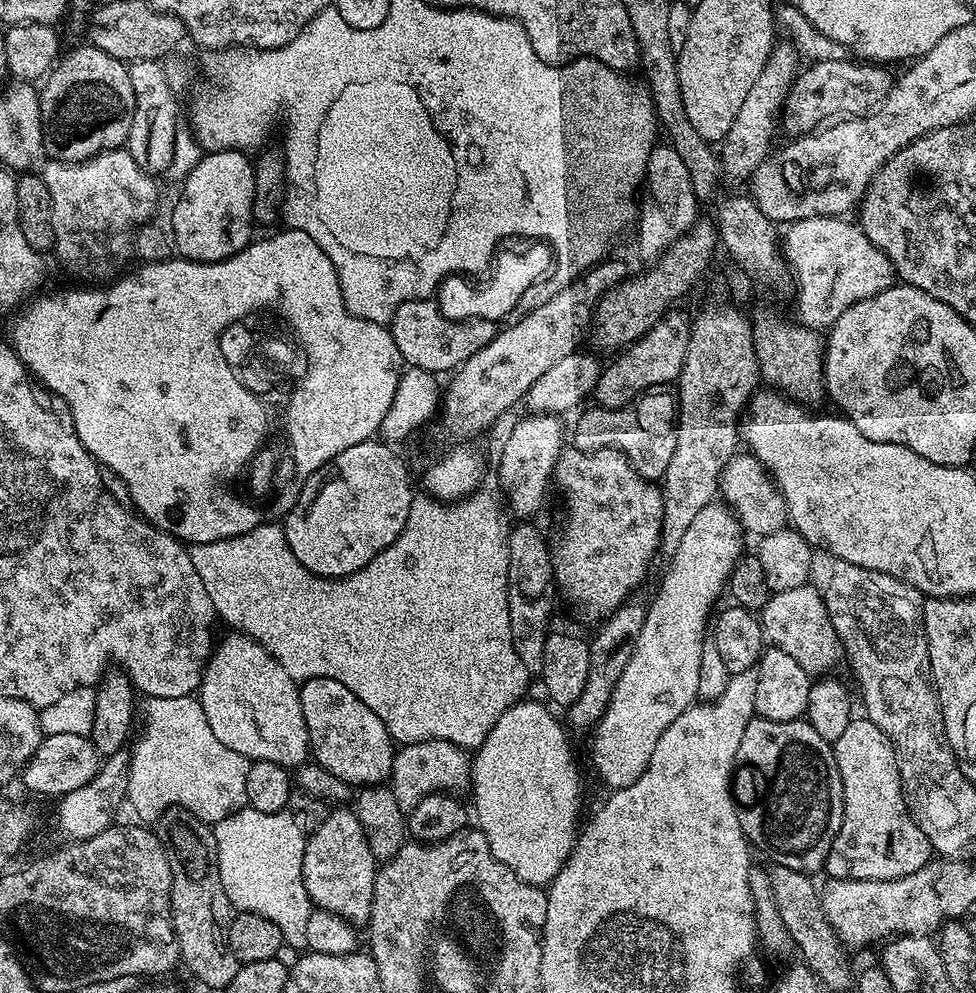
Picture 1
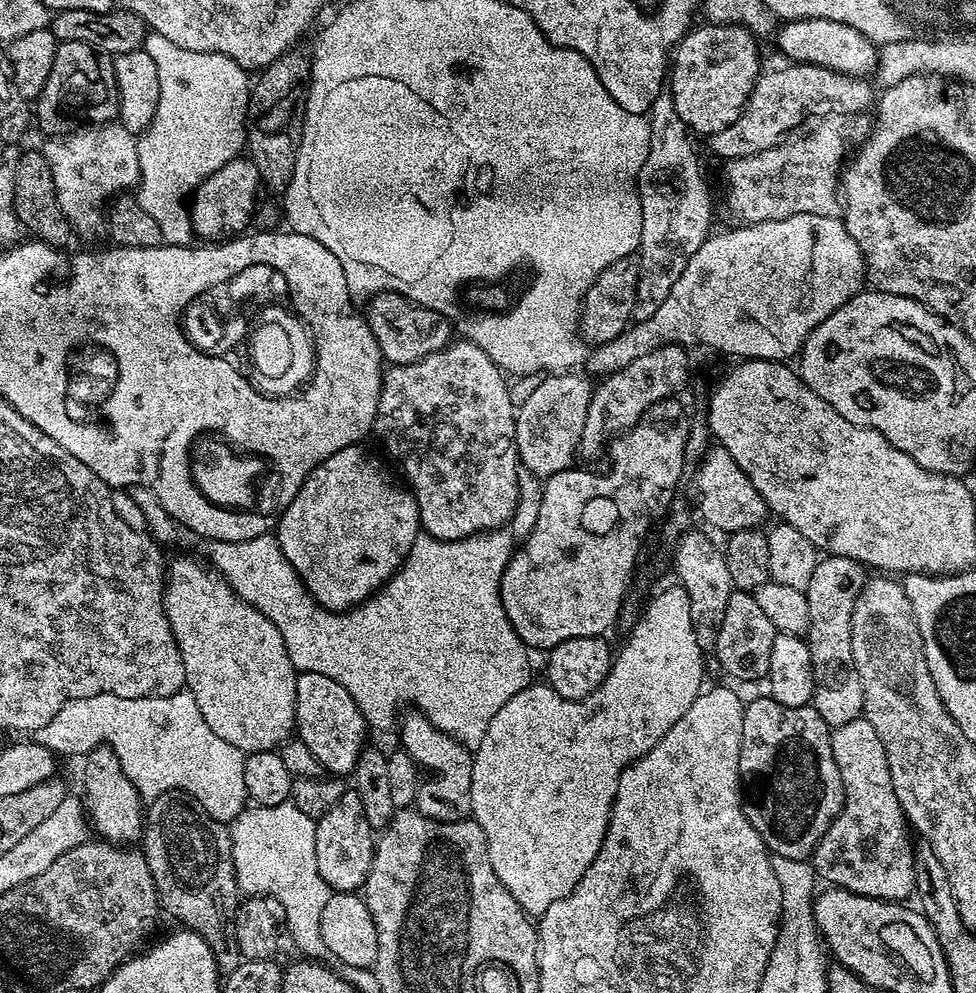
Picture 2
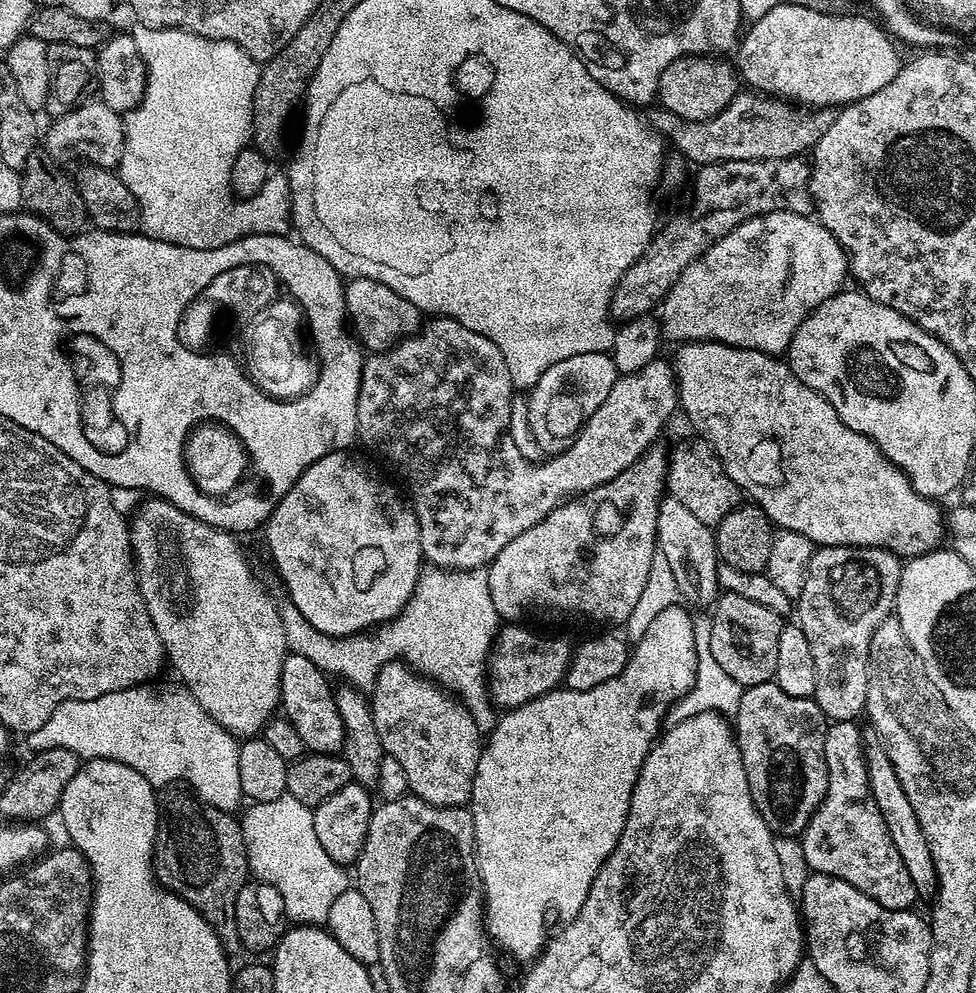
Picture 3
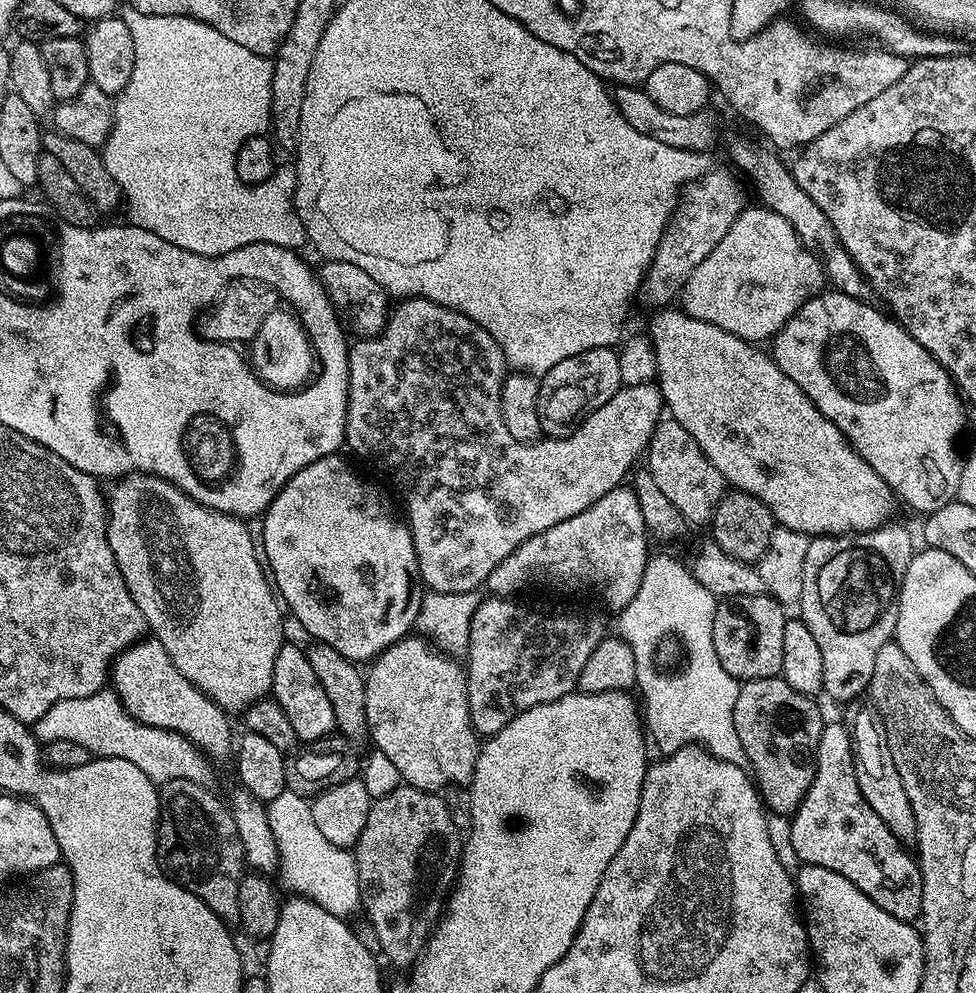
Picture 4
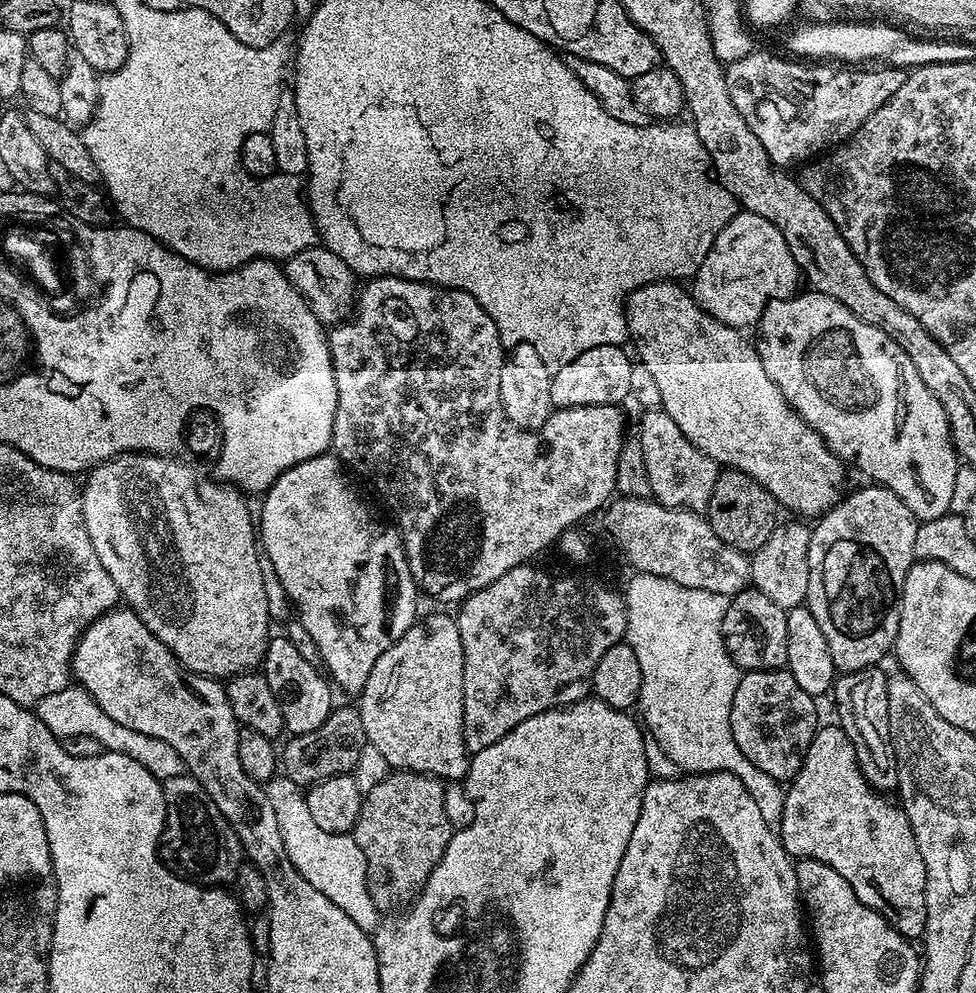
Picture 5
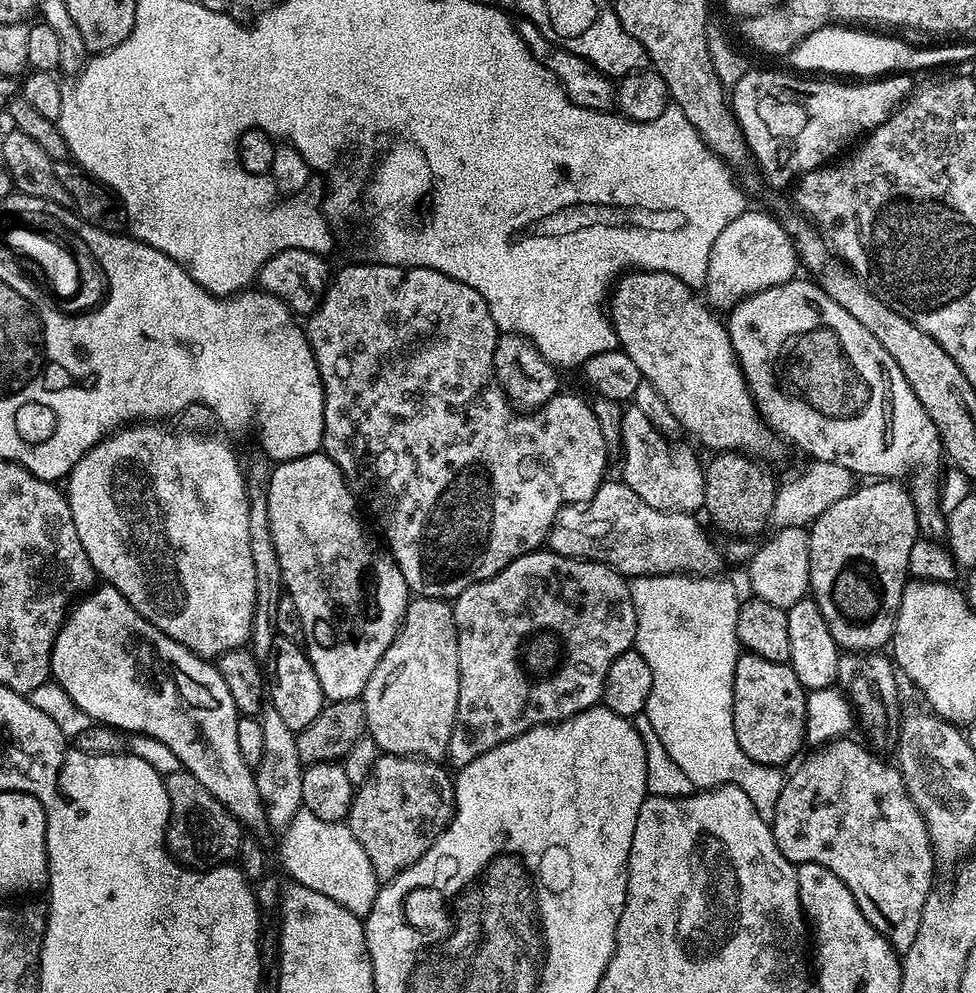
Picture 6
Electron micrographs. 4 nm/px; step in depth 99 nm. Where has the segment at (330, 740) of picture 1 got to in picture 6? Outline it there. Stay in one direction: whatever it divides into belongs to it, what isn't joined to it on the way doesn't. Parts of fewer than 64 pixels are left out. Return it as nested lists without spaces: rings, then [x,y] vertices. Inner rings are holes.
[[[277,634],[262,672],[266,677],[267,703],[274,710],[278,710],[282,722],[286,722],[292,732],[306,730],[306,726],[310,726],[310,722],[318,718],[326,703],[322,686],[318,683],[318,674],[314,674],[314,666],[307,651],[301,645],[295,644],[289,636]]]

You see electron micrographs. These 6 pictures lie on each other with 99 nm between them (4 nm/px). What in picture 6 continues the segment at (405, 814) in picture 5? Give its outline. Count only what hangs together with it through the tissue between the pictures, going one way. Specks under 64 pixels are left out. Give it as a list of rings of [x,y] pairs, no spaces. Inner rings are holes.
[[[382,754],[376,759],[370,778],[355,789],[346,827],[351,836],[358,838],[357,845],[362,846],[377,881],[392,880],[418,862],[452,821],[454,780],[447,771],[440,762]]]

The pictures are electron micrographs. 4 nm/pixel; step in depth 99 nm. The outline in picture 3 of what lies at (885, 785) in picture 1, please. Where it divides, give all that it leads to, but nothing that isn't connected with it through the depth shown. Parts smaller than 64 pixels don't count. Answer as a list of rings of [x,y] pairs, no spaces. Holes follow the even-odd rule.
[[[850,720],[828,724],[824,735],[828,793],[799,837],[802,854],[806,854],[812,872],[842,878],[842,882],[850,882],[854,890],[862,890],[862,894],[887,908],[908,910],[913,907],[912,903],[917,903],[916,887],[902,858],[898,858],[898,850],[890,839],[890,830],[886,830],[886,822],[882,822],[878,806],[872,801],[864,761],[864,738],[858,725]]]

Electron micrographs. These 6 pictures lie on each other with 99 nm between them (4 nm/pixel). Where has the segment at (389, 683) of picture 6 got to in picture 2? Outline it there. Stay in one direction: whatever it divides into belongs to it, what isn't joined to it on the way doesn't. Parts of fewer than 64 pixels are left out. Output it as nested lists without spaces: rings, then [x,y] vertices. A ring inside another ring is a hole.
[[[411,715],[399,721],[399,747],[407,752],[418,766],[424,767],[425,764],[430,771],[436,772],[417,788],[414,801],[415,811],[438,822],[458,822],[469,819],[472,815],[470,774],[472,773],[473,753],[465,744],[458,743],[452,736],[435,728],[425,716]]]

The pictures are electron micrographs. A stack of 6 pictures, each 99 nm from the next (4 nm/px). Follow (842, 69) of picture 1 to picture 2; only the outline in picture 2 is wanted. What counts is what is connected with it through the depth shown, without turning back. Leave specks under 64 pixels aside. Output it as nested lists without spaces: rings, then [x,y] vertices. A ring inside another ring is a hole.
[[[788,62],[785,65],[785,68],[776,68],[773,72],[768,72],[768,70],[761,71],[740,117],[730,126],[726,126],[726,130],[716,132],[712,136],[707,137],[706,144],[708,144],[709,150],[714,155],[721,156],[721,161],[727,162],[734,158],[758,154],[762,150],[770,150],[774,146],[783,144],[786,134],[788,134],[784,132],[798,127],[799,124],[805,123],[804,125],[807,125],[813,118],[826,116],[847,116],[852,118],[855,117],[855,112],[864,112],[868,107],[869,111],[873,107],[874,92],[872,96],[872,88],[867,84],[869,81],[863,76],[842,74],[817,64]]]

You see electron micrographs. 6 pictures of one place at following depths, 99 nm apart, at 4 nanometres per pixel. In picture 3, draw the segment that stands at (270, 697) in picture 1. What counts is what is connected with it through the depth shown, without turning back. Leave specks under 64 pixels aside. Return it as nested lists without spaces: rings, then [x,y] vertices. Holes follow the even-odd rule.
[[[148,498],[148,501],[130,516],[130,535],[132,538],[132,554],[136,566],[136,582],[140,586],[140,593],[144,599],[150,618],[154,622],[154,630],[158,630],[158,638],[164,647],[164,654],[169,665],[176,667],[178,675],[184,679],[183,687],[192,693],[192,696],[200,703],[202,710],[214,718],[237,738],[256,738],[263,733],[268,721],[277,715],[281,707],[280,683],[282,682],[282,662],[290,655],[286,642],[286,630],[282,626],[277,605],[268,604],[266,589],[260,589],[258,577],[252,577],[252,568],[247,564],[244,552],[239,548],[239,539],[234,538],[233,533],[223,532],[220,528],[208,525],[206,522],[194,518],[190,514],[180,513],[178,506],[174,506],[169,500]]]

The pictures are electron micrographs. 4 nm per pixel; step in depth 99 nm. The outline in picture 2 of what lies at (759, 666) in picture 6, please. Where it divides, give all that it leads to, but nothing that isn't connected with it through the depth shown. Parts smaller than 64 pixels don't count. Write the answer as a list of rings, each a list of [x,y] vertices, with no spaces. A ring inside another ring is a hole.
[[[763,695],[757,700],[749,699],[744,705],[740,743],[740,783],[744,813],[750,826],[758,830],[772,856],[808,860],[826,830],[830,830],[834,818],[844,808],[842,774],[838,774],[838,762],[834,762],[832,734],[828,723],[816,708],[782,706],[771,695]]]

